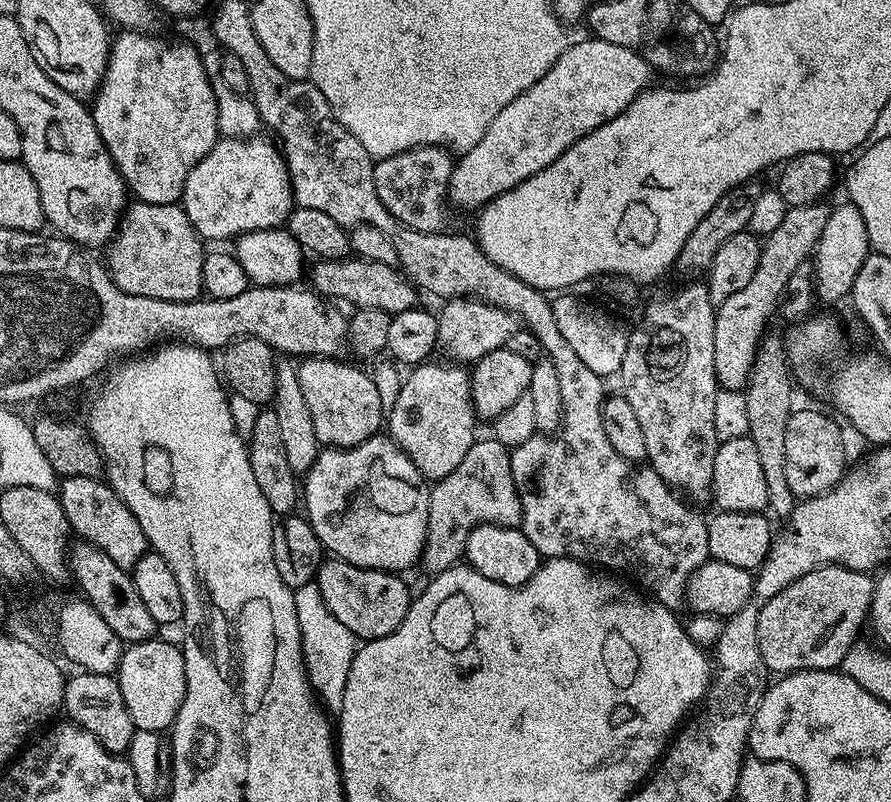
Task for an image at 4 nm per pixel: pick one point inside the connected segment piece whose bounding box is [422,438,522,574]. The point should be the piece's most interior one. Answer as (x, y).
(481, 491)

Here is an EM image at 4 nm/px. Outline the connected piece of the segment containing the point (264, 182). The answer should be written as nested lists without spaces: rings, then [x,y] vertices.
[[[264,134],[250,136],[247,140],[217,140],[210,154],[190,170],[182,207],[205,242],[231,241],[247,232],[281,227],[294,207],[284,153]]]

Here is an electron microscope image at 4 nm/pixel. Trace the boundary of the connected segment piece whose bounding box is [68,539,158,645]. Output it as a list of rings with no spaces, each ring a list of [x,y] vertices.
[[[77,539],[68,550],[68,569],[71,579],[76,579],[80,587],[79,595],[92,604],[98,614],[102,614],[102,622],[106,622],[106,626],[110,626],[110,630],[114,630],[125,645],[151,640],[157,635],[158,625],[134,587],[131,571],[118,566],[118,562],[98,550],[98,546],[89,540]]]

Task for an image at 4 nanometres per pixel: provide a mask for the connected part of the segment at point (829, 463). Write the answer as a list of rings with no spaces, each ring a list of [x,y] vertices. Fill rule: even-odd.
[[[797,407],[786,425],[786,481],[797,498],[820,496],[829,492],[845,474],[849,461],[844,453],[844,432],[840,429],[841,421],[835,415],[832,416],[816,408]]]

